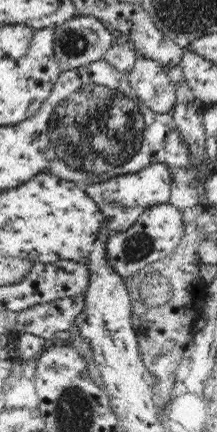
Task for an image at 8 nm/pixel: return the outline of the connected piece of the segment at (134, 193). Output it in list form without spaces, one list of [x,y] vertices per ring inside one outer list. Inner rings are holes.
[[[155,163],[136,173],[121,175],[103,182],[91,182],[85,187],[89,197],[99,205],[101,213],[107,219],[107,226],[112,232],[126,231],[143,214],[147,207],[169,203],[172,174],[163,163]]]

